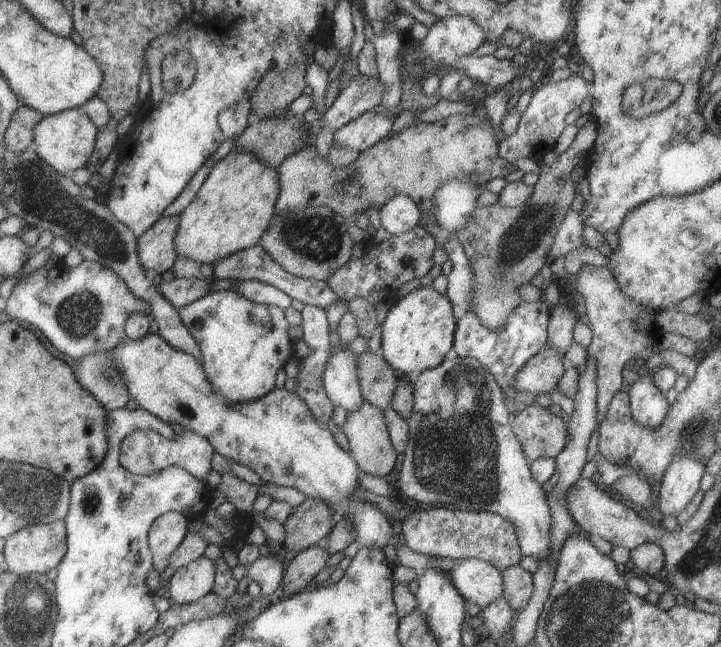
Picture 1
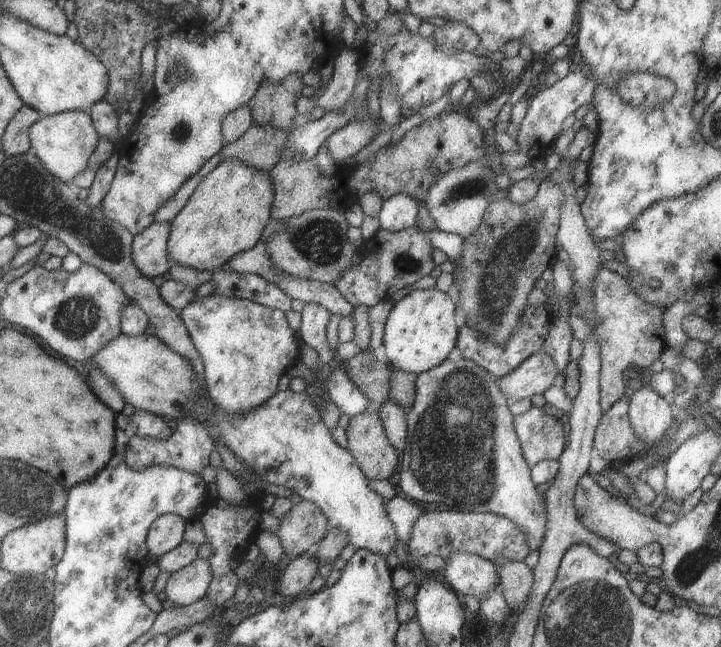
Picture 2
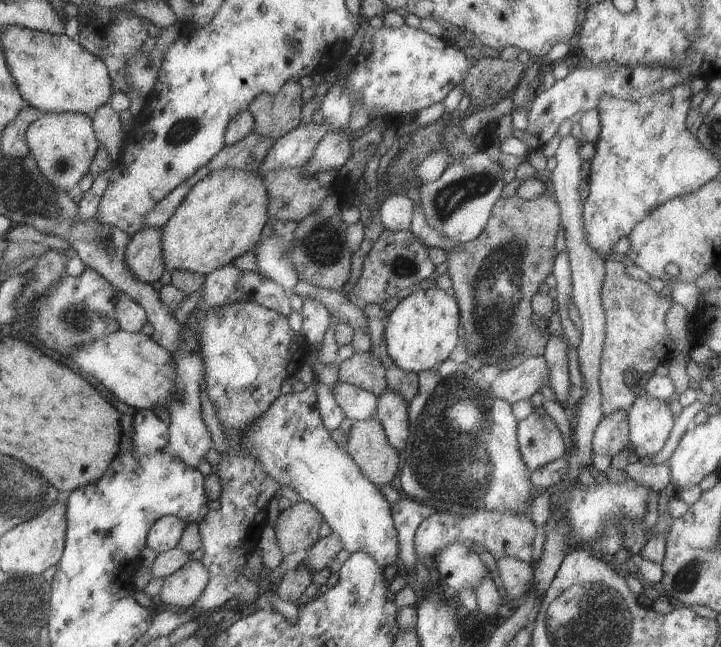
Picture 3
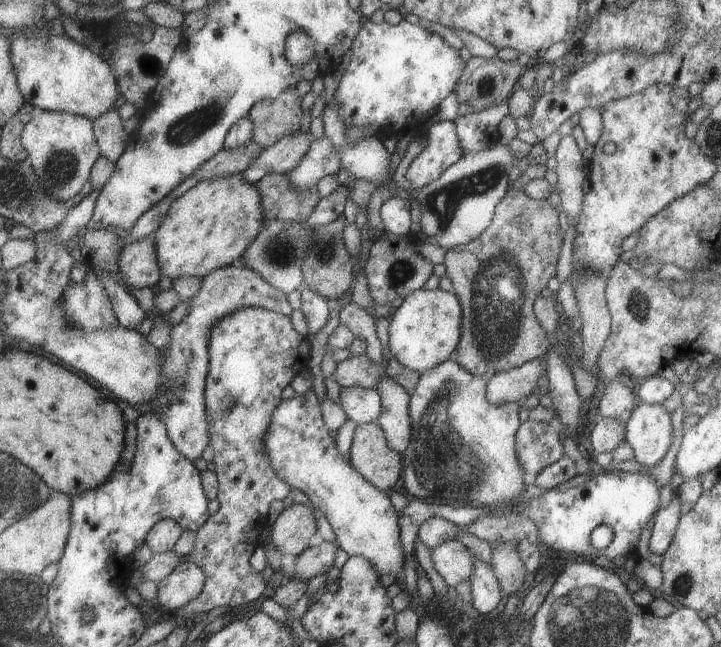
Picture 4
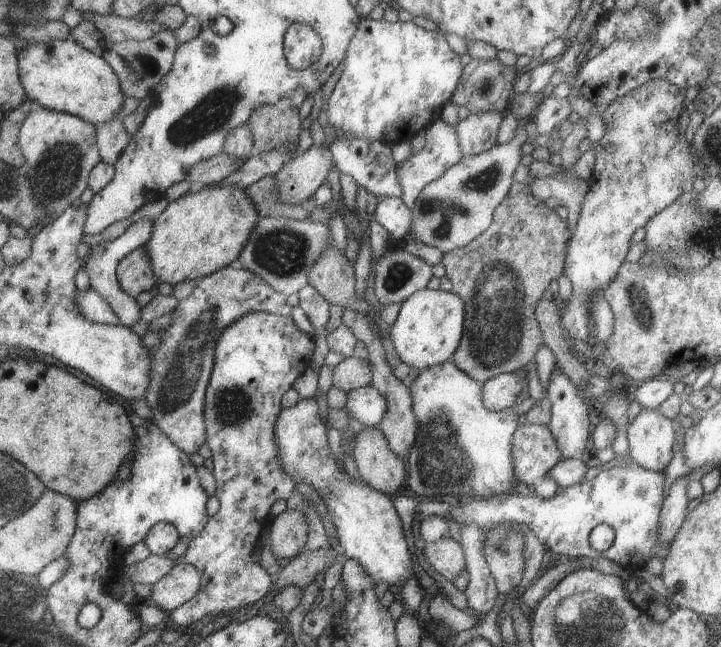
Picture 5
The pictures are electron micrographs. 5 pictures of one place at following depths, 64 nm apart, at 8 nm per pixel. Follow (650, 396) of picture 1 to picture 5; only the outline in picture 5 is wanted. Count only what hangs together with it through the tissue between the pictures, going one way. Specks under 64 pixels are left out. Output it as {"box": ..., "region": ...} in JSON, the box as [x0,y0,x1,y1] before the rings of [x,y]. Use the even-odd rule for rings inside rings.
{"box":[627,407,674,472],"region":[[[643,407],[627,424],[630,460],[641,468],[663,472],[673,456],[674,423],[655,409]]]}

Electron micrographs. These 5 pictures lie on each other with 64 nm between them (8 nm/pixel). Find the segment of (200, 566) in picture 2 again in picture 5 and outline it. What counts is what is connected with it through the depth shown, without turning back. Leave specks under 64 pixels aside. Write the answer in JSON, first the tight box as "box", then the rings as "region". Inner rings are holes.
{"box":[150,563,200,612],"region":[[[178,563],[152,584],[150,603],[163,612],[172,611],[195,596],[199,587],[200,572],[189,563]]]}

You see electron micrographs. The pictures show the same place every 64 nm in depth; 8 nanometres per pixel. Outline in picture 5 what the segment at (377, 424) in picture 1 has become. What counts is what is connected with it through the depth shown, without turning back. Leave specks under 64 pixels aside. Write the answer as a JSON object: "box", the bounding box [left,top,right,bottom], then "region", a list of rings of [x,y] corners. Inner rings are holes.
{"box":[351,425,405,496],"region":[[[376,425],[365,426],[360,432],[355,434],[351,454],[361,480],[372,486],[373,489],[390,496],[400,485],[405,484],[405,459],[397,456],[390,449],[384,434]]]}

